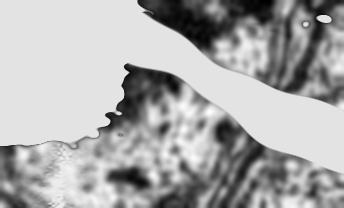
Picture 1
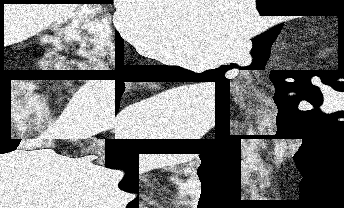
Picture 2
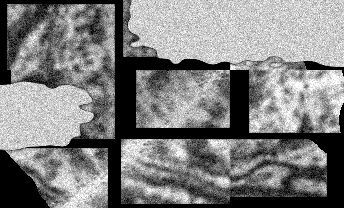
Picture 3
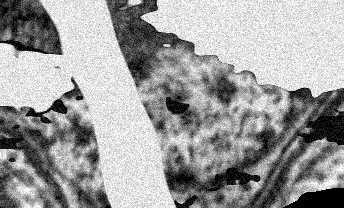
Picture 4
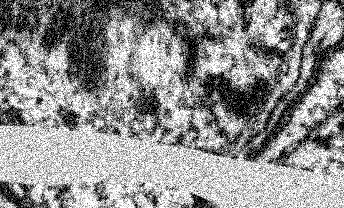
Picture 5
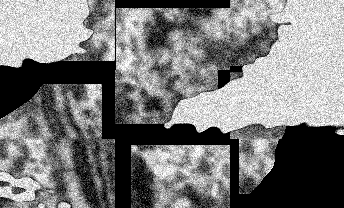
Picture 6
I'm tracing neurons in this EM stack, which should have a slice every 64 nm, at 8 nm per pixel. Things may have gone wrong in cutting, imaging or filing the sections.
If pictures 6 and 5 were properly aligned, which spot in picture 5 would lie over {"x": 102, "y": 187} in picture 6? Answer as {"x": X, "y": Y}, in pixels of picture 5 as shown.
{"x": 282, "y": 107}

